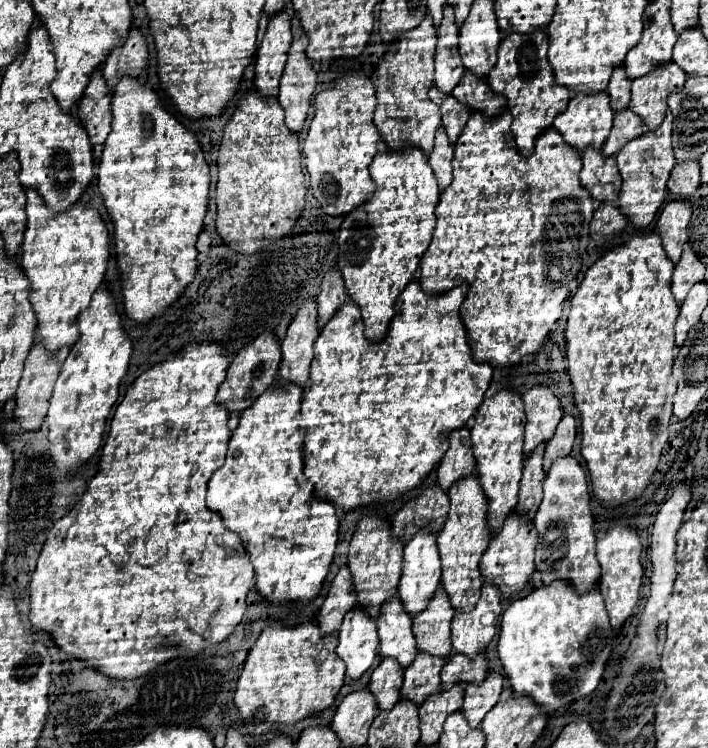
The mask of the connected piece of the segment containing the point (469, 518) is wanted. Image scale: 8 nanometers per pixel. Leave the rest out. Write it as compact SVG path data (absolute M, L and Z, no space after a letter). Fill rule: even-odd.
M467 475L455 481L449 489L449 497L451 497L451 509L443 529L437 535L437 545L443 565L441 581L443 581L443 589L449 595L451 605L457 611L465 611L465 609L469 611L479 599L479 589L483 585L479 561L491 539L491 529L487 525L487 497L483 493L477 475Z

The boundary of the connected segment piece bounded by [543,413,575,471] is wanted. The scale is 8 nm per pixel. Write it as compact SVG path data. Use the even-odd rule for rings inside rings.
M565 413L563 419L561 419L561 423L557 425L555 435L553 435L551 441L547 441L547 445L545 445L545 455L543 455L545 471L549 471L551 463L553 463L557 457L569 455L573 443L575 443L575 417L569 415L569 413Z

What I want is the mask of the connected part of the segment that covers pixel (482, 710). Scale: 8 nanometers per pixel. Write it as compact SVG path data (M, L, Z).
M491 671L489 677L483 679L483 683L467 683L465 685L465 703L463 713L469 721L469 725L479 725L489 709L493 709L499 701L503 689L503 675Z

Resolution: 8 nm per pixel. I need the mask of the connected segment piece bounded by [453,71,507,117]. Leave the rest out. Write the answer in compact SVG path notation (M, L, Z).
M465 71L461 83L453 89L453 95L461 103L469 105L471 111L481 111L483 115L493 117L505 109L507 99L501 93L491 93L491 87L485 81L485 77L475 77Z

